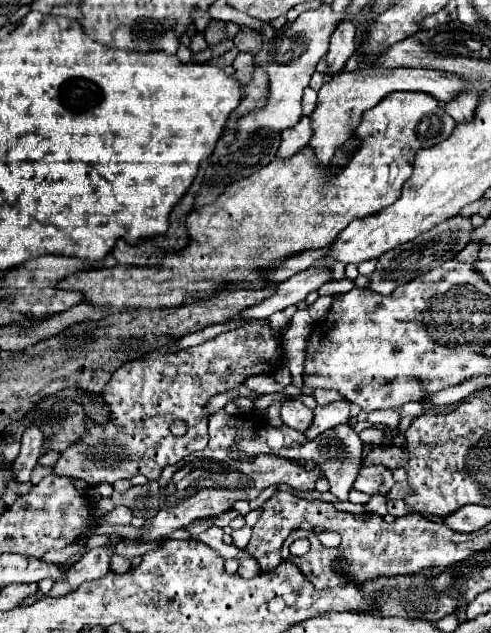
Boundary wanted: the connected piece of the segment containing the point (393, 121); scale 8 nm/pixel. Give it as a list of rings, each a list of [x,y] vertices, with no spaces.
[[[395,92],[383,98],[375,108],[363,114],[355,136],[361,138],[361,146],[349,158],[333,180],[325,182],[323,176],[329,166],[317,166],[309,148],[303,148],[289,160],[275,158],[265,168],[257,170],[253,176],[243,178],[241,182],[231,184],[213,204],[199,206],[187,216],[189,244],[181,252],[167,254],[161,262],[161,268],[135,268],[135,266],[115,266],[107,270],[81,270],[63,278],[57,288],[77,290],[83,294],[83,302],[101,308],[107,314],[125,312],[129,308],[179,308],[191,300],[211,298],[229,288],[251,288],[259,290],[269,284],[263,272],[277,268],[285,258],[299,254],[303,250],[319,250],[329,246],[335,236],[347,228],[355,218],[365,218],[383,208],[391,206],[399,196],[403,184],[409,180],[413,168],[411,162],[421,148],[435,146],[443,142],[451,128],[443,128],[443,116],[437,114],[441,102],[423,92]]]

